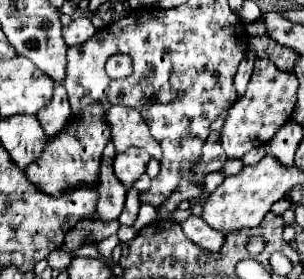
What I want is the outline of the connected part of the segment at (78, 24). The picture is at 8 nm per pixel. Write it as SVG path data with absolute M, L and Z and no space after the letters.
M77 17L67 27L63 27L63 39L69 47L85 43L95 33L95 27L91 25L89 17Z

